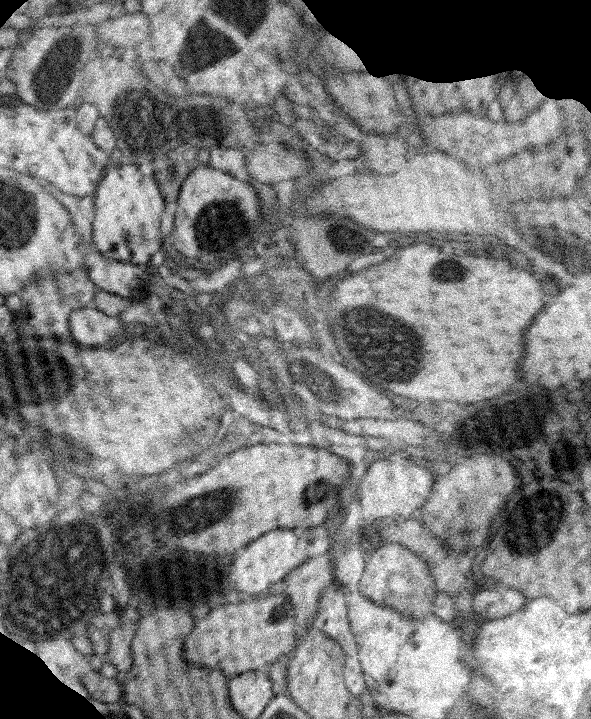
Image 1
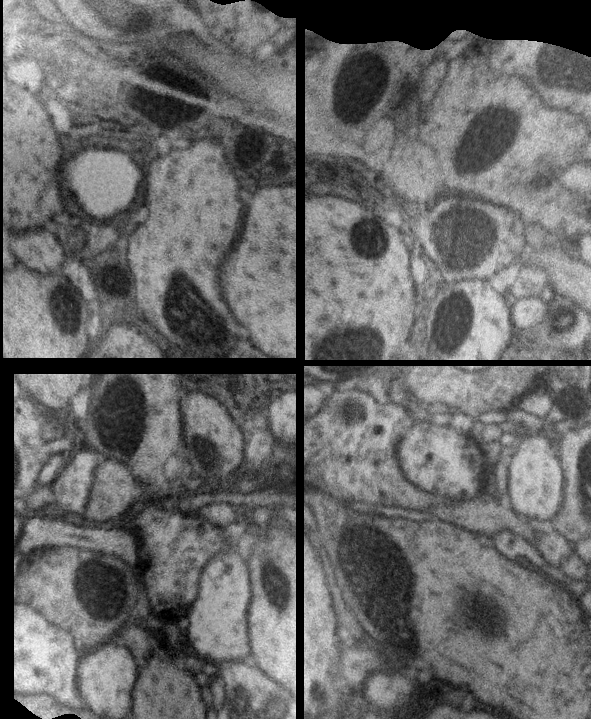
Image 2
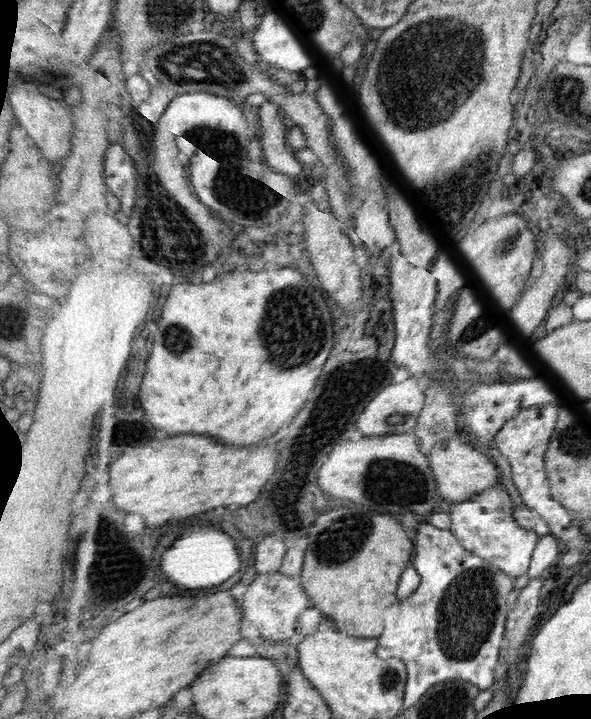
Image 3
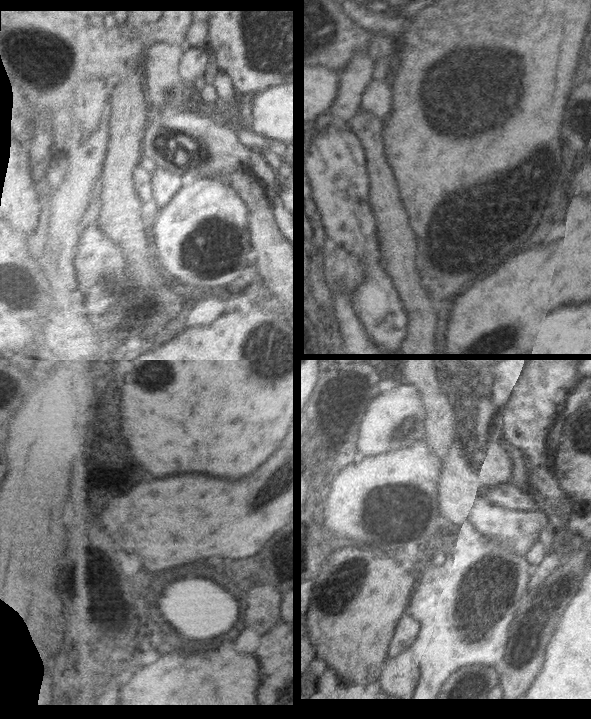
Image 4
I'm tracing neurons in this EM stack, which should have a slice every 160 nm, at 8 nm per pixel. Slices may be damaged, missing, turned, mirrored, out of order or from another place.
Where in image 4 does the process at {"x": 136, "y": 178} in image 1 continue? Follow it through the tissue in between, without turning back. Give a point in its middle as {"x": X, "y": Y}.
{"x": 283, "y": 113}

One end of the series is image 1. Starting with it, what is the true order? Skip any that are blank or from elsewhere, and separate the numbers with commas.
1, 3, 4, 2

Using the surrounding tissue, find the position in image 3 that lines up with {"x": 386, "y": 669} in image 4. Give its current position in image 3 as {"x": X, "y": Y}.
{"x": 394, "y": 620}

